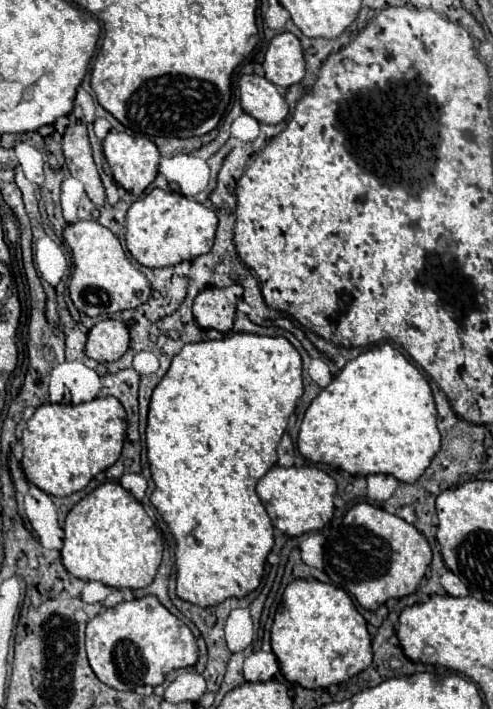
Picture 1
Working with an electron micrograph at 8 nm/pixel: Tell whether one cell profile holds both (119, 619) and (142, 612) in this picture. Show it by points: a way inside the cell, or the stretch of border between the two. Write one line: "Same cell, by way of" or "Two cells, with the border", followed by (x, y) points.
Same cell, by way of (122, 614)

